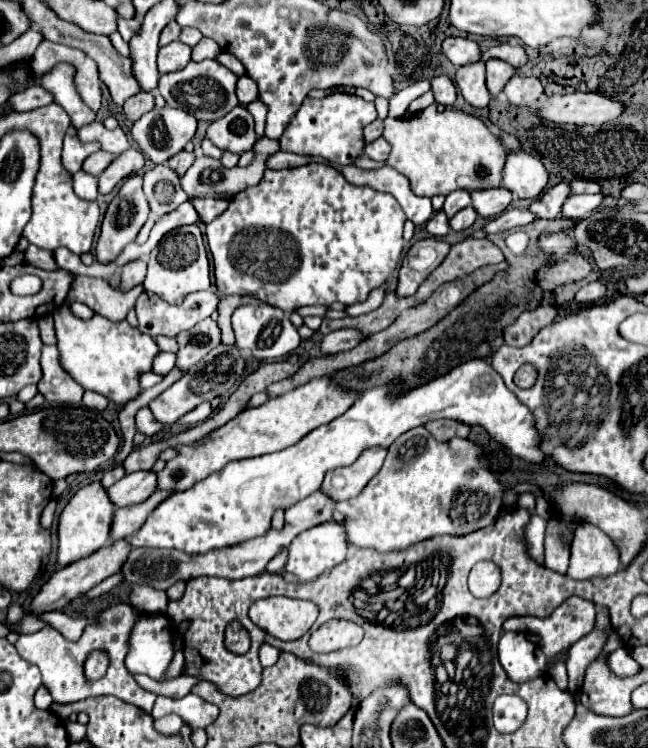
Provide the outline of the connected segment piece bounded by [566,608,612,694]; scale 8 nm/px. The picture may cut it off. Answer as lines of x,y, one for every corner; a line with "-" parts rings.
598,608
598,620
596,620
594,632
584,636
584,640
578,640
568,650
568,656
566,656
568,692
572,692
572,694
580,692
584,672
586,672
588,664
592,662
592,656
596,656
596,652
600,652
600,648
604,646
604,636
608,636
610,630
612,630
612,626
610,626
608,608

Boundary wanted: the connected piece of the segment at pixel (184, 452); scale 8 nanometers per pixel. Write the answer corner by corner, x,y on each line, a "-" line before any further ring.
328,376
320,380
312,380
278,398
270,398
258,408
248,408
240,412
236,418
232,418
230,422
226,422
222,428
210,432
202,442
190,446
176,444
174,446
176,456
166,462
164,470
156,474
158,478
156,490
184,492
196,482
210,476
212,472
218,472
232,460
254,458
254,456
284,450
288,446
294,446
300,438
304,438
314,428
330,424
334,418
344,414
346,408
352,406
360,396
344,396
344,392
336,392
336,388
328,384
328,380
330,380

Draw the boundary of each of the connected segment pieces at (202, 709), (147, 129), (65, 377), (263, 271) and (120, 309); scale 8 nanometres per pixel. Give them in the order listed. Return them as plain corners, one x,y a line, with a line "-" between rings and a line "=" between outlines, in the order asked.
188,694
180,700
158,696
152,716
162,718
166,714
178,714
188,724
190,730
198,730
198,728
206,728
208,724
212,724
216,720
218,708
214,704
208,704
206,700
202,700
196,694
=
154,108
132,126
132,138
146,158
164,164
168,158
184,150
196,134
196,118
174,108
=
56,346
42,348
42,372
44,376
38,382
38,392
49,403
80,404
84,388
68,372
64,372
=
306,164
298,168
266,170
256,186
236,194
228,210
206,224
216,288
224,296
254,296
264,304
280,308
286,316
302,306
330,306
334,302
352,306
364,302
398,266
404,246
404,222
406,216
394,196
376,192
368,186
348,184
336,168
=
74,276
74,282
68,292
68,300
82,302
90,306
96,314
106,316
112,322
120,322
126,320
128,310
134,306
136,298
142,292
144,292
142,286
136,286
132,292
120,292
102,278

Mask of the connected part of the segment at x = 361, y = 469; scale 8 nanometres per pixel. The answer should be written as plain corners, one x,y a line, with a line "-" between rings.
366,448
354,464
330,470
320,490
334,502
354,498
362,492
364,484
382,468
384,458
386,458
384,448

